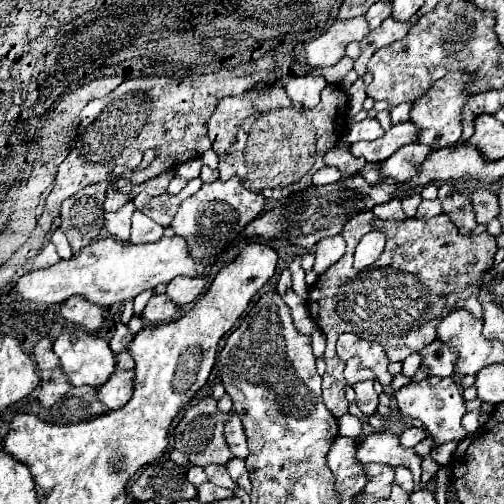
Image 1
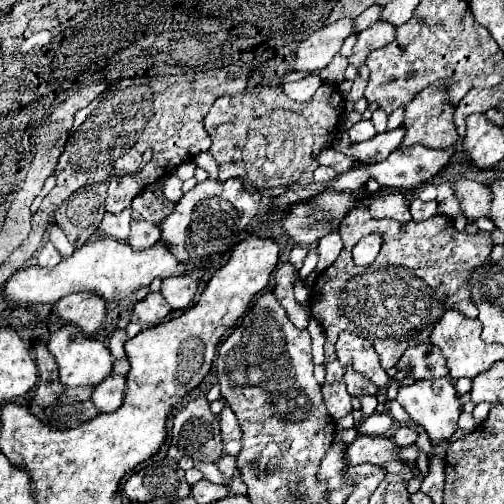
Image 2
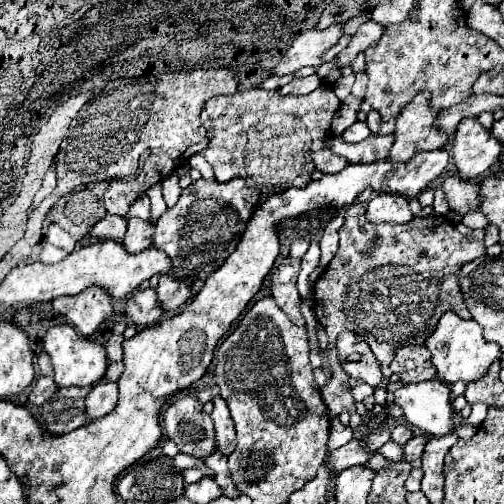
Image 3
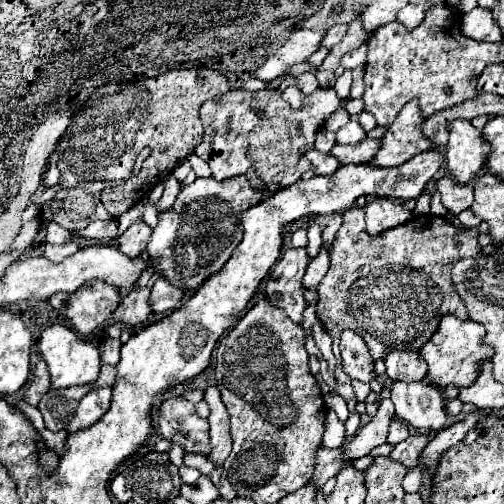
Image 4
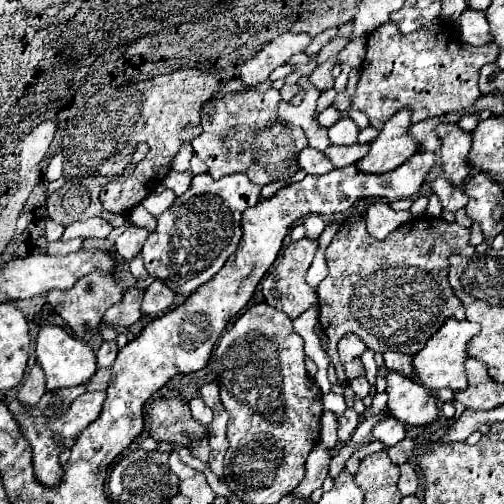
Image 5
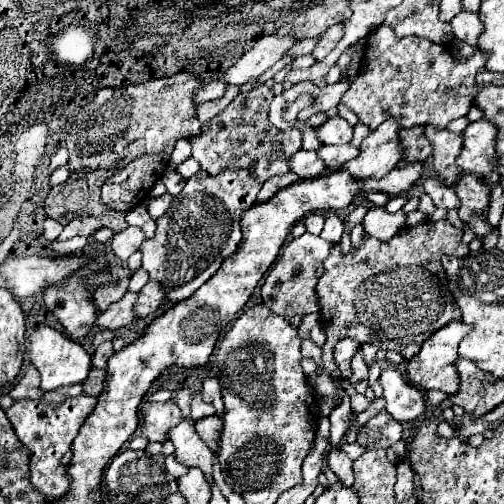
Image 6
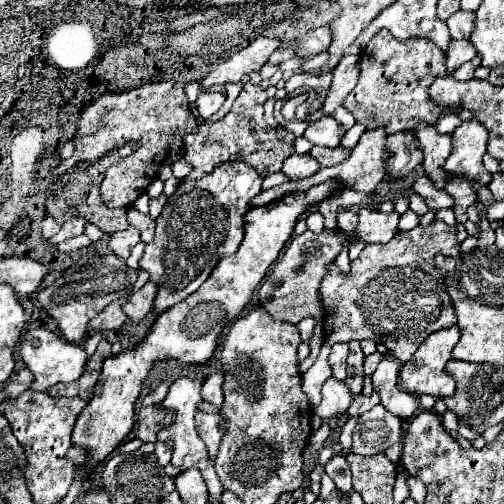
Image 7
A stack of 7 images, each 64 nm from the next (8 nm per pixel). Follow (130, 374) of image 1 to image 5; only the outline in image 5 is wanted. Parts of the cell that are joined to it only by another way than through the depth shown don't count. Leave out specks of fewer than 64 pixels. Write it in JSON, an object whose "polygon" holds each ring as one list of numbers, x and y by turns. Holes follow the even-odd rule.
{"polygon":[[84,392,80,398,76,398,70,408,66,410,66,414,62,416,46,416,40,412,38,406,24,406,24,410,20,414,14,414,14,420,18,422,24,438,28,440,30,448,32,448,32,462,34,462,34,476,40,484,48,486,48,488,56,488,60,486,60,480,64,476,64,470,58,462,58,456,64,448,72,448,74,440,78,438,78,434,92,422,96,420,96,416,100,414,104,402,104,392],[56,438,62,438,62,442,58,442]]}

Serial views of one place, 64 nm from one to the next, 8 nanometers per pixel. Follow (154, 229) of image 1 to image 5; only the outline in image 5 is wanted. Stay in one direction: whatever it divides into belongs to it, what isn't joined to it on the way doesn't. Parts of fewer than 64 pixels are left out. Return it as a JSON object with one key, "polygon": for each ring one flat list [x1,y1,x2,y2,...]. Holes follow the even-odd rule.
{"polygon":[[130,226,124,234,120,234,116,238,116,244,114,244,114,250,118,256,122,256,124,260,130,260,132,256,136,256,140,250,142,250,142,244,144,240,148,238,148,232,140,226]]}

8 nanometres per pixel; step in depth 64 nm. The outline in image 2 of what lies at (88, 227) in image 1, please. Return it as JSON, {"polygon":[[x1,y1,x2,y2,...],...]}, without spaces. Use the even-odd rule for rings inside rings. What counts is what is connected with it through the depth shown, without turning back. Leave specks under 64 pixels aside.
{"polygon":[[90,184,70,194,54,212,54,222,64,230,68,240,78,248,98,228,104,216,106,186]]}

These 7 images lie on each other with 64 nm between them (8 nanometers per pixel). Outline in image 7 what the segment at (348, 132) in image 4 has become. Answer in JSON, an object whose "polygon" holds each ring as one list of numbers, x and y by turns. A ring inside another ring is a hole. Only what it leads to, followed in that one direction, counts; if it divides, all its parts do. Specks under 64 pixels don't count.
{"polygon":[[326,116,326,118,320,118,316,122,310,122,306,132,304,132,304,138,310,144,328,146,328,148,336,148,340,144,342,136,344,136,344,130,340,128,340,124,332,116]]}

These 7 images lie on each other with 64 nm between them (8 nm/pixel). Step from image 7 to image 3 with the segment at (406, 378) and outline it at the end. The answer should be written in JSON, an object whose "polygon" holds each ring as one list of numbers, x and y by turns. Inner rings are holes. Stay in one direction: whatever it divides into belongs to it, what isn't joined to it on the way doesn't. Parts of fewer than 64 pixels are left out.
{"polygon":[[446,312,440,318,434,334,426,340,426,348,432,354,436,378,444,384,454,384,458,380,468,384,468,382,480,380,480,376,484,376,488,366,500,358,500,348,496,348,496,344,490,344,484,340,484,334,482,334,482,328,478,322,464,320,464,318,456,316,454,312]]}

